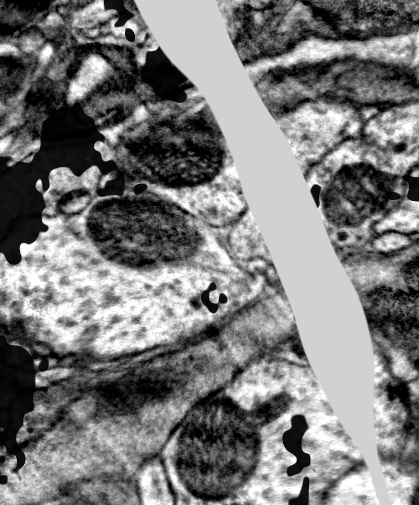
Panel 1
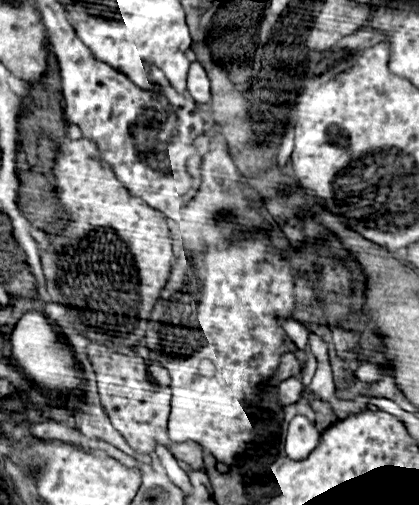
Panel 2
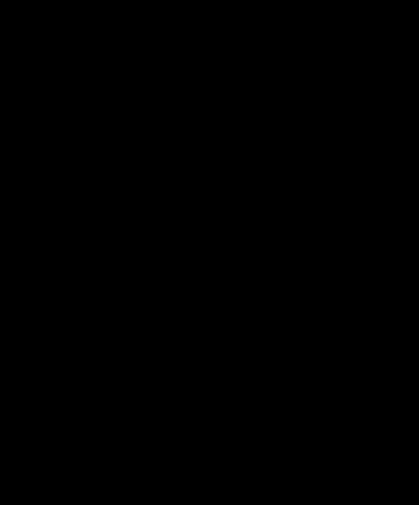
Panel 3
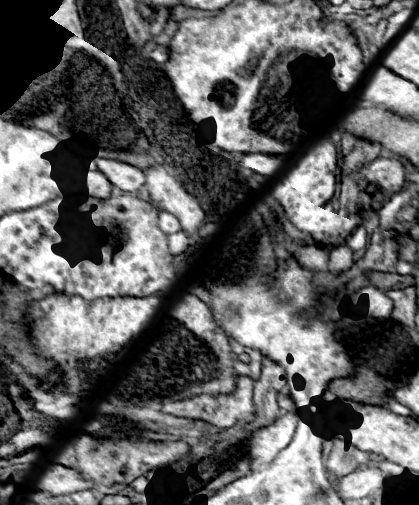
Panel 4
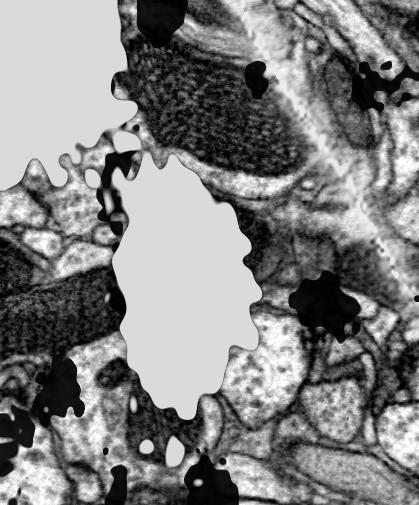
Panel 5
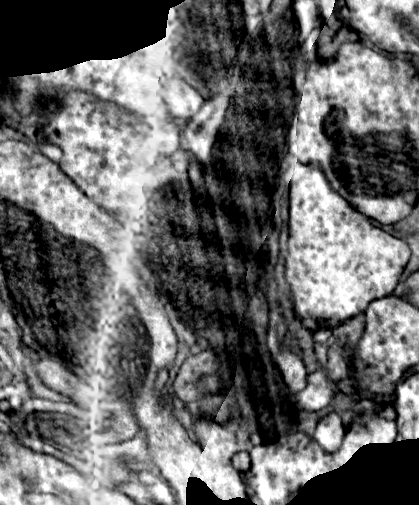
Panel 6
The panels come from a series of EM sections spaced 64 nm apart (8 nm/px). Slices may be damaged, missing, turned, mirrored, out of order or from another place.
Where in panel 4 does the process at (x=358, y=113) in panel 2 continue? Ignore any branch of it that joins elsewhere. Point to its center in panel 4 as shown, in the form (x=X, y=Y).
(x=259, y=78)

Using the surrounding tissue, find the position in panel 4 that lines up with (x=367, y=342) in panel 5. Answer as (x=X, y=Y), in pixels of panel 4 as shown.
(x=399, y=281)

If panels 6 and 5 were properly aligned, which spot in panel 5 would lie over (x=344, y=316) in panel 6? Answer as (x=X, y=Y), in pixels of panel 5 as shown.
(x=309, y=359)

